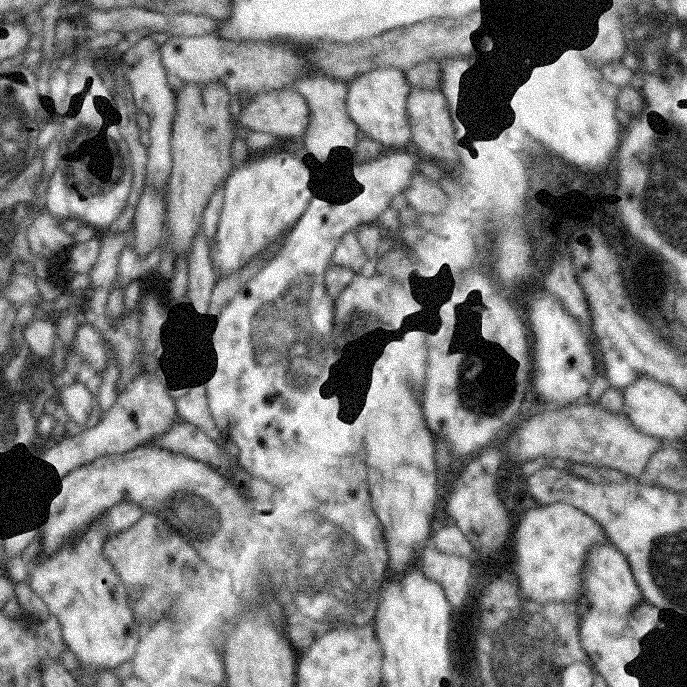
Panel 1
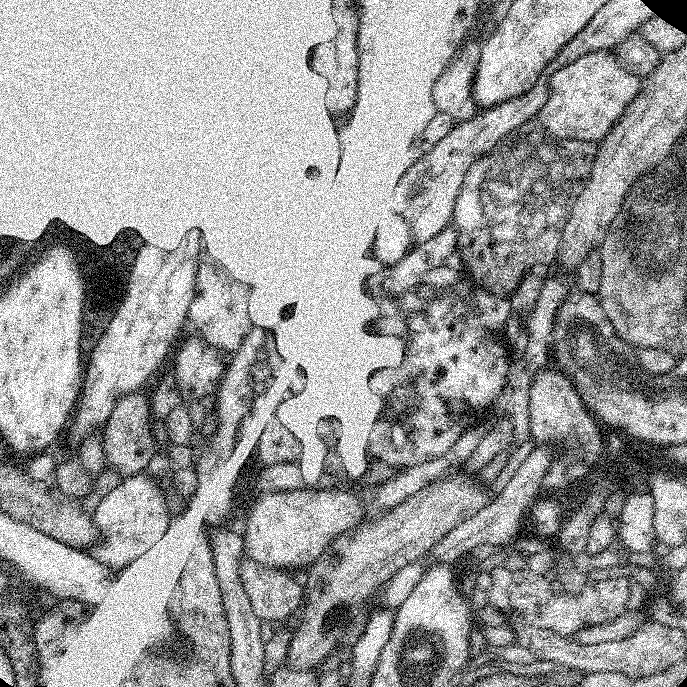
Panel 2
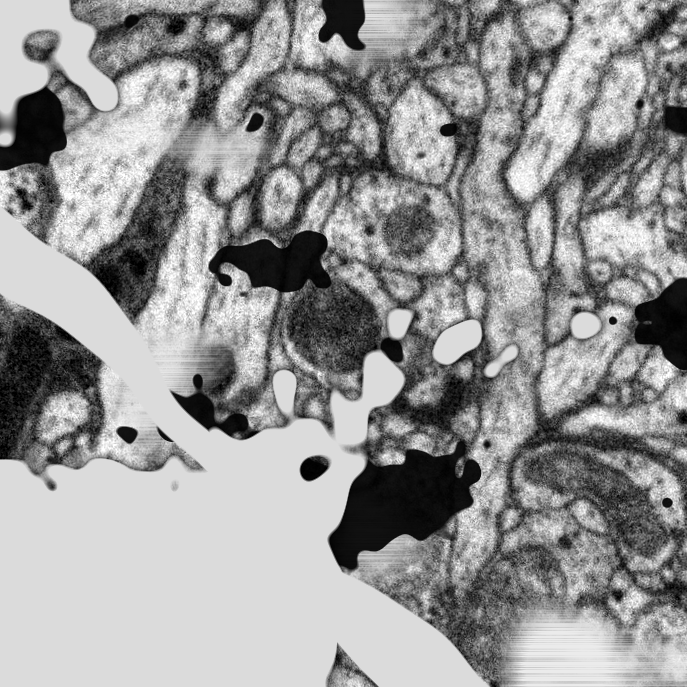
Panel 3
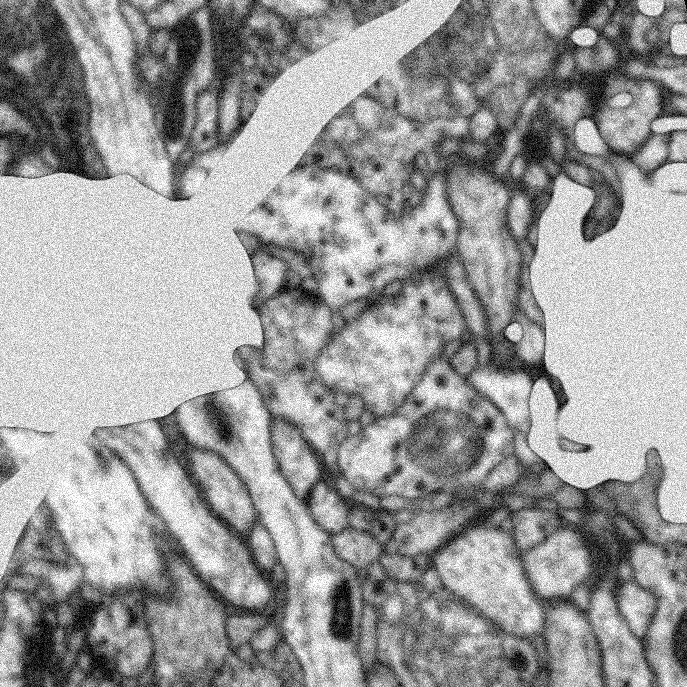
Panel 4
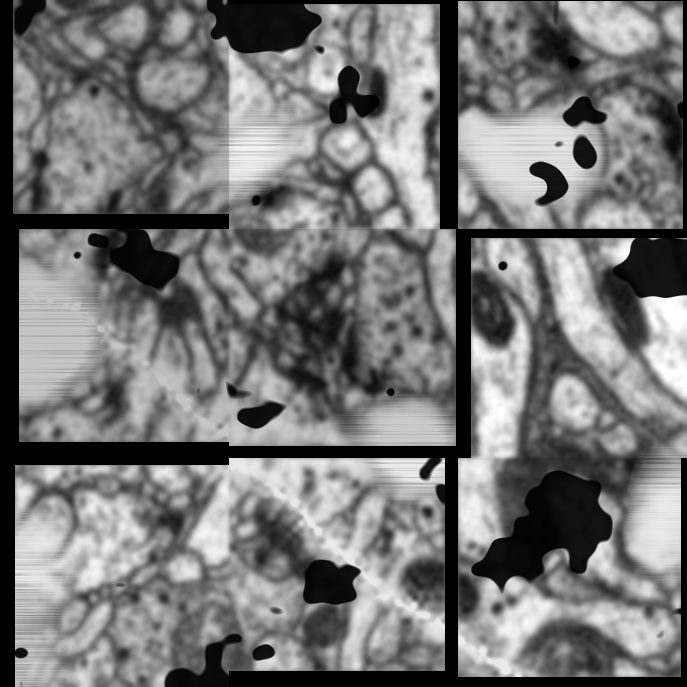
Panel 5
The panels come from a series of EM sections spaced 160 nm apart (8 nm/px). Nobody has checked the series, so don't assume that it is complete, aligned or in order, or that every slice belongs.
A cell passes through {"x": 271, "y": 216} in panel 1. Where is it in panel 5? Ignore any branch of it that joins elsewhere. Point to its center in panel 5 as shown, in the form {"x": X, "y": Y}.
{"x": 237, "y": 96}

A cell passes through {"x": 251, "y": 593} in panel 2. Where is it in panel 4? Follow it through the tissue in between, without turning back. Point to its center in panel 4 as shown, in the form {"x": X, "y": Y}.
{"x": 563, "y": 561}

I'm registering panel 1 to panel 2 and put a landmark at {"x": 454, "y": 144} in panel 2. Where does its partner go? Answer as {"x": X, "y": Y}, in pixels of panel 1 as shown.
{"x": 415, "y": 554}

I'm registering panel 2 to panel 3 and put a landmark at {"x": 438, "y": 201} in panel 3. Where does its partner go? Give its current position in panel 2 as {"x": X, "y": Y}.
{"x": 331, "y": 505}

